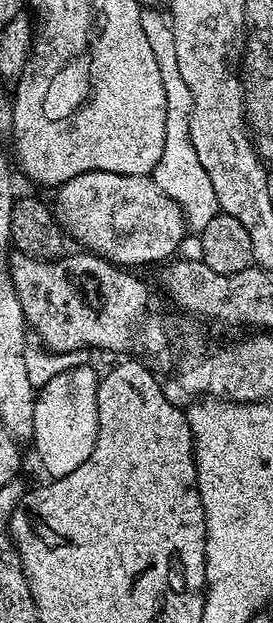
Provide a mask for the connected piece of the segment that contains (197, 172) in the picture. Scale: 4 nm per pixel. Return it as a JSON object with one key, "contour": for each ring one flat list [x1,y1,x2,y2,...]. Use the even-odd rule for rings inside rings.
{"contour":[[173,110,166,117,166,141,162,149,162,157,154,172,158,189,170,196,184,209,184,222,193,232,199,233,206,225,221,214,218,197,214,193,214,185,210,185,210,177,206,177,206,169,202,169,202,161,198,161,198,153,194,153,194,145,190,141,188,121,185,112]]}

